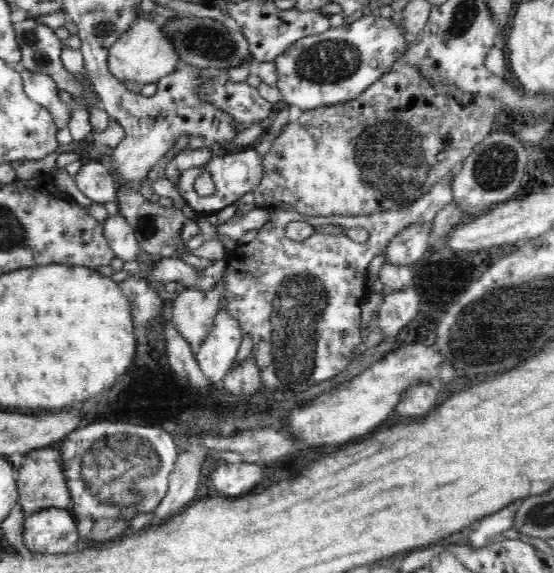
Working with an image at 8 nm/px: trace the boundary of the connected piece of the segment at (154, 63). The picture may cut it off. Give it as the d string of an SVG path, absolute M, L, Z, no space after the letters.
M141 17L137 23L123 32L123 36L110 48L108 69L119 81L136 82L140 86L159 83L160 78L174 72L179 66L179 57L169 37L162 31L160 19Z

